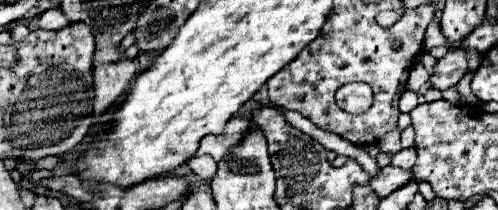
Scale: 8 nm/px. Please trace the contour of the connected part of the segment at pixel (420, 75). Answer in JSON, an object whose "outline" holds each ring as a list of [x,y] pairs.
{"outline":[[[418,63],[410,70],[407,89],[417,93],[420,86],[428,81],[428,79],[428,72],[421,63]]]}

